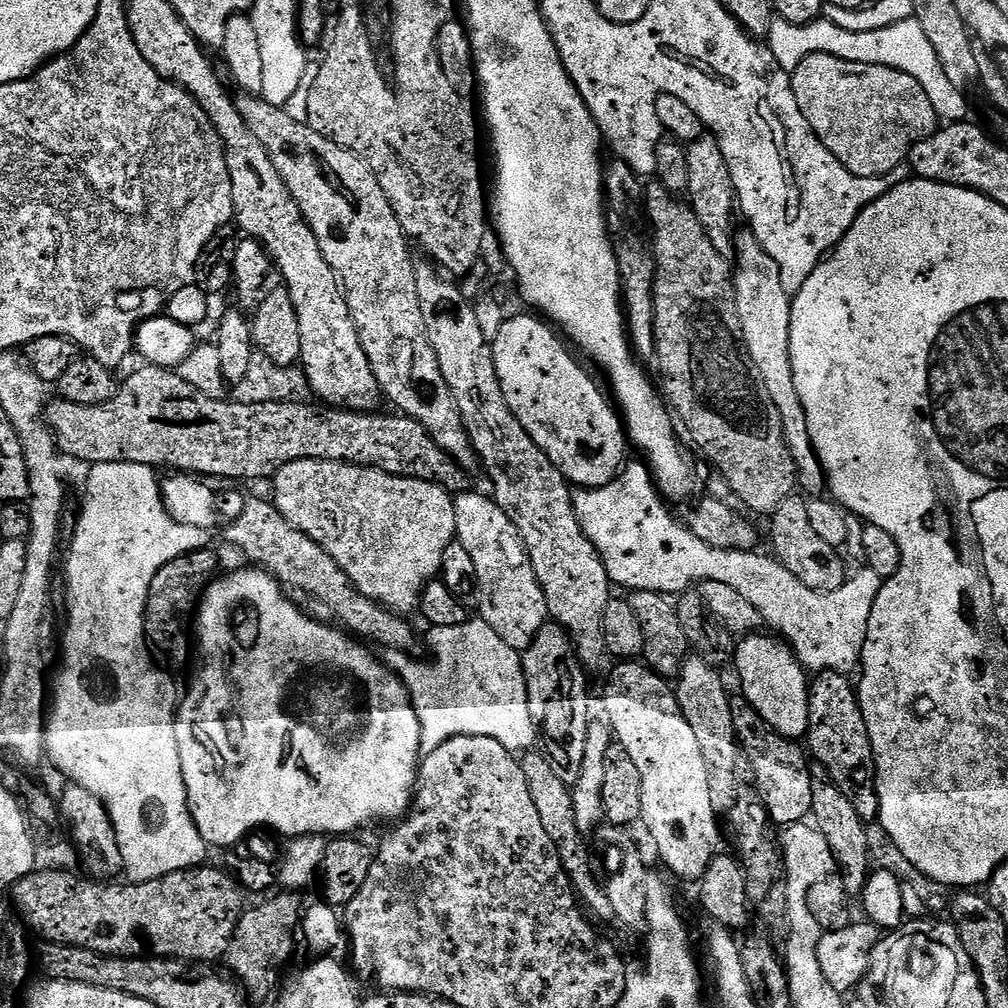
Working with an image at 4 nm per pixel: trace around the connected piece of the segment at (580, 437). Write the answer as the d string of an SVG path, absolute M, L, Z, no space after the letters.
M530 314L508 316L502 330L498 330L498 338L490 341L494 354L494 370L498 370L498 382L502 386L506 406L510 406L514 418L522 422L526 434L534 438L534 442L543 450L546 458L554 462L554 466L564 475L569 485L577 489L601 488L620 473L629 455L627 452L630 441L623 419L610 403L609 397L604 397L599 386L588 377L587 370L568 353L569 345L564 345L543 324L545 321L540 320L535 320Z

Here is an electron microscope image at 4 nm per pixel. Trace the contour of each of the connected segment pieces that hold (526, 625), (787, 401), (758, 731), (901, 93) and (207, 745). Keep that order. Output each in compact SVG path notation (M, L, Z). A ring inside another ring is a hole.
M479 490L461 492L455 497L456 502L456 522L463 526L462 532L466 537L466 551L470 554L470 559L474 562L474 570L478 570L478 601L480 600L479 619L491 621L492 615L500 616L494 620L492 629L506 646L516 648L519 644L515 640L516 632L512 628L507 628L508 620L504 616L532 616L532 624L524 620L520 624L520 644L521 649L531 646L536 637L536 632L542 630L542 626L549 623L548 602L546 594L536 575L534 566L528 557L528 551L524 545L524 539L520 536L520 531L512 520L496 504L491 495L483 496ZM464 524L468 524L464 528ZM504 576L504 577L500 577ZM492 588L512 588L516 593L509 598L508 604L500 604L504 596L500 592L492 593Z
M740 230L736 234L734 283L738 312L742 318L742 334L746 338L750 358L754 358L754 366L758 366L758 374L762 374L762 382L766 382L766 390L769 391L770 398L778 409L778 419L784 424L782 434L790 450L790 458L794 458L799 491L812 498L819 497L826 488L824 467L814 450L814 442L810 440L810 426L806 426L806 412L802 410L802 398L794 382L794 370L790 358L792 296L782 282L782 270L778 270L778 262L770 258L770 254L760 245L751 230L745 232ZM791 408L796 415L796 425L789 422L788 411Z
M737 699L732 708L742 756L753 768L757 793L768 812L768 819L776 826L805 823L811 817L814 802L809 753L803 747L800 749L793 737L775 732L747 700Z
M810 54L810 58L801 62L790 75L794 98L798 98L798 110L802 110L802 118L806 118L806 122L810 122L810 130L819 138L822 146L826 146L826 150L830 150L830 154L834 154L834 158L838 158L838 162L842 162L842 166L846 166L846 170L850 170L850 174L855 176L862 178L889 176L892 171L901 167L911 157L914 145L930 138L938 131L938 117L934 110L934 102L930 102L930 98L926 98L926 90L922 90L918 81L910 78L910 74L902 74L902 70L894 70L890 66L863 64L862 62L846 62L846 58L834 58L830 54Z
M255 566L244 567L248 568L240 568L237 572L230 573L229 576L221 575L219 578L213 580L199 601L198 611L195 613L194 621L196 620L196 640L200 643L200 669L197 670L196 677L193 678L192 685L188 688L188 697L186 697L185 700L183 697L183 699L179 701L178 711L176 713L178 754L182 758L182 774L184 775L186 790L188 791L188 804L192 807L192 816L199 826L200 833L204 838L204 843L209 846L215 846L215 844L224 844L223 846L239 844L247 837L244 835L246 835L247 832L254 831L255 828L273 828L274 831L281 832L284 838L295 838L298 836L339 838L345 834L359 833L356 831L358 831L363 824L370 823L371 820L392 820L391 822L396 822L407 816L414 803L416 781L422 763L422 753L420 751L420 719L418 718L416 709L412 705L412 698L408 695L408 687L401 682L399 676L384 663L379 655L375 656L375 654L371 652L373 649L369 647L367 643L353 638L347 631L333 626L331 623L323 620L310 619L310 617L296 607L295 603L290 599L289 593L285 591L280 581L272 576L271 573Z

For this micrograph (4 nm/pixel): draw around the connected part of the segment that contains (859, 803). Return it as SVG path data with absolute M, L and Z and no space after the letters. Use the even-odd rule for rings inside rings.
M821 672L811 681L808 698L807 747L815 763L826 766L830 778L854 802L854 810L864 821L879 817L880 799L876 789L876 759L866 730L866 718L860 709L860 697L855 683L843 672Z

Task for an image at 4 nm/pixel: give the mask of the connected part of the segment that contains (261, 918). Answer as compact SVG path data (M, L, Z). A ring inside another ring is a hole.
M280 890L280 891L277 891L275 894L272 894L272 895L269 895L267 898L264 898L264 899L269 898L269 900L262 901L261 904L257 906L257 908L249 907L247 909L247 911L245 911L243 918L241 918L241 920L238 922L238 926L234 930L234 938L230 942L230 946L228 947L227 952L225 952L223 957L222 957L223 963L225 963L225 962L228 963L228 966L230 968L228 970L231 973L234 973L239 978L239 981L242 983L242 986L243 986L244 990L246 991L247 999L249 1001L251 1001L251 1003L253 1000L253 1002L256 1004L266 1003L267 1000L270 999L271 996L275 994L275 992L277 995L277 993L279 993L281 991L282 979L280 980L280 975L283 974L284 967L287 966L288 959L291 958L292 951L294 951L296 948L296 940L297 940L297 944L298 944L298 929L301 927L301 924L302 924L302 907L300 908L300 900L298 897L296 897L299 895L297 895L297 893L295 891Z

